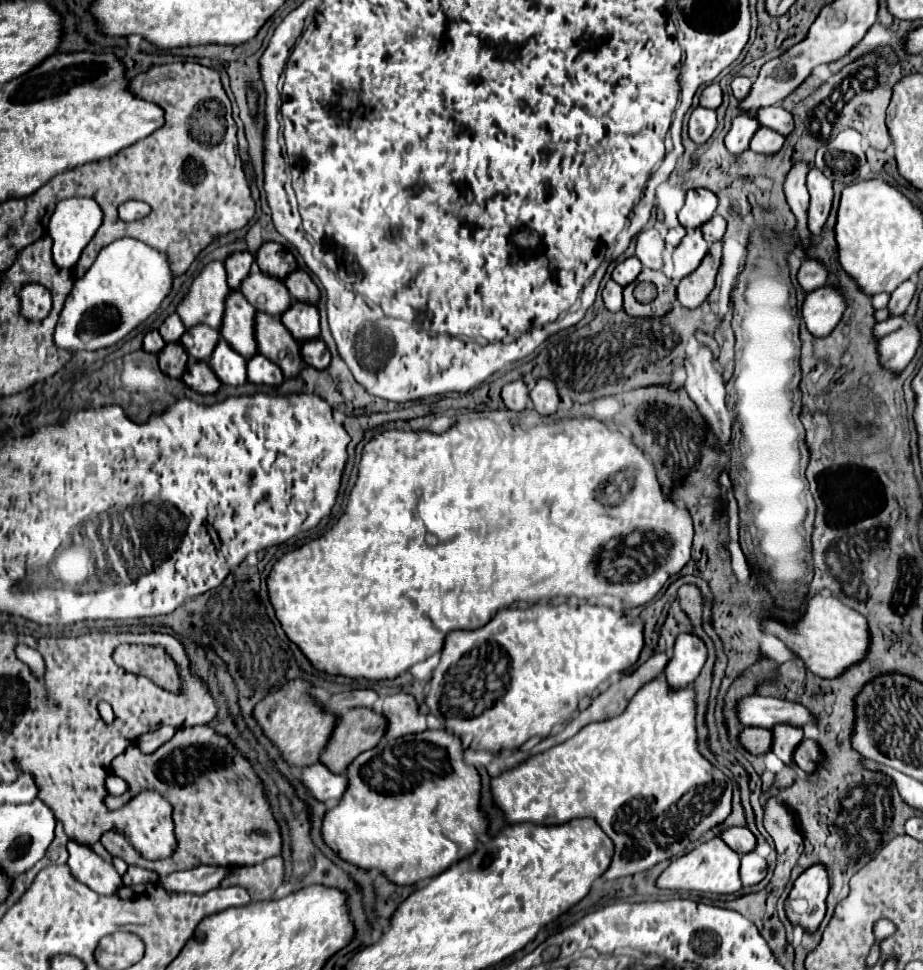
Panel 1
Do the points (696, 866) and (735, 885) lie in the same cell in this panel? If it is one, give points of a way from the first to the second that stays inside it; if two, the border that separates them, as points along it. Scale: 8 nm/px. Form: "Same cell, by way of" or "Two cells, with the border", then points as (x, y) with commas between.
Same cell, by way of (691, 869)

